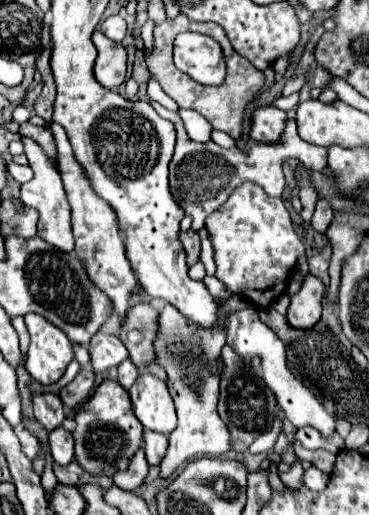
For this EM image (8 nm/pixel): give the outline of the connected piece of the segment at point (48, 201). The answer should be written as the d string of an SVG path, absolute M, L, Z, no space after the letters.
M23 138L23 144L25 144L25 156L29 158L29 166L33 168L35 178L21 186L21 202L31 206L31 208L33 206L37 208L37 212L39 212L39 224L37 224L39 232L37 234L43 240L47 240L49 244L53 244L55 248L59 248L63 252L71 252L75 245L72 233L71 209L69 202L65 200L65 190L63 190L63 184L61 184L61 176L57 176L57 172L53 168L53 162L47 160L45 152L41 152L41 148L35 146L31 138Z

